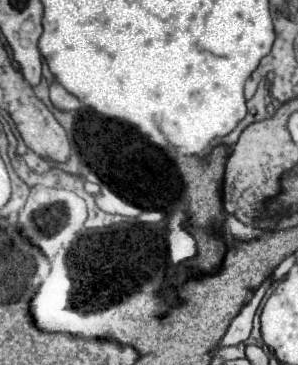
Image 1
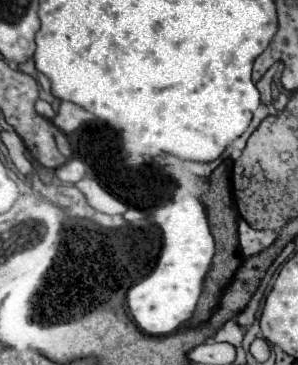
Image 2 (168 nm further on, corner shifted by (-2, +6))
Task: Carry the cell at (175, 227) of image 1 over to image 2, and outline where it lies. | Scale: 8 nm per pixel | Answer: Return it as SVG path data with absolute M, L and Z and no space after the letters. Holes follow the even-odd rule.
M195 197L165 203L151 215L163 231L163 249L155 269L127 291L127 309L143 333L163 337L193 317L203 291L203 279L215 255L215 239L207 223L205 206Z

